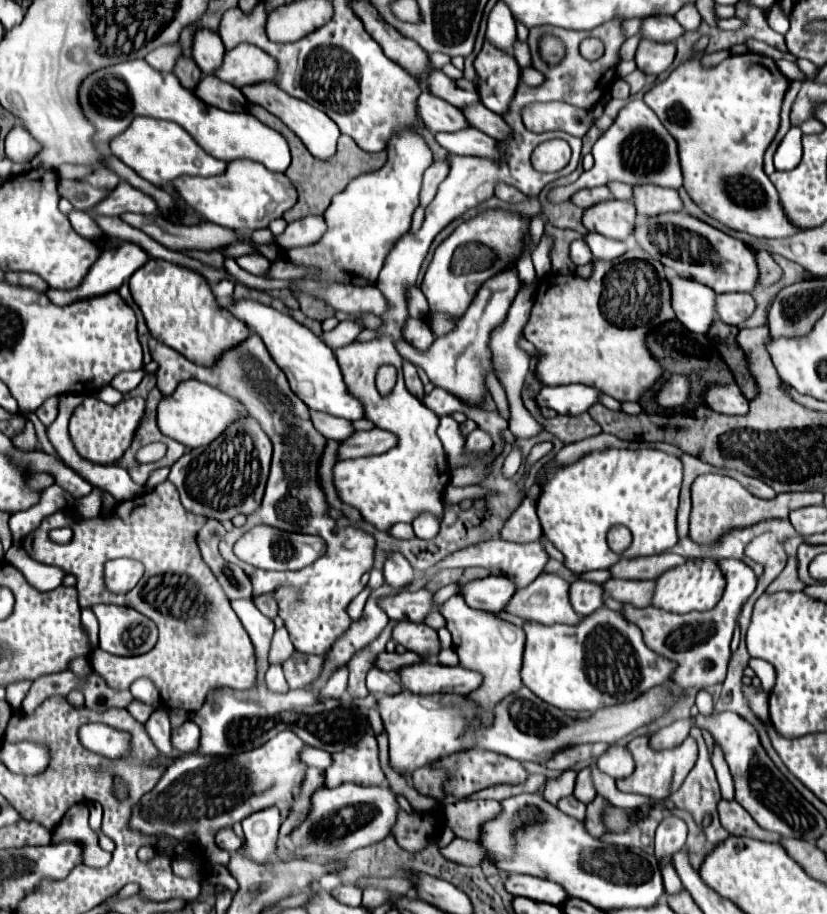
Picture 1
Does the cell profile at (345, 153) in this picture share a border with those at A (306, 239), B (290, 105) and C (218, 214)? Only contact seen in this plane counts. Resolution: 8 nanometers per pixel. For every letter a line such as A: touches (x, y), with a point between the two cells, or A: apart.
A: touches (304, 216)
B: touches (296, 134)
C: touches (296, 191)

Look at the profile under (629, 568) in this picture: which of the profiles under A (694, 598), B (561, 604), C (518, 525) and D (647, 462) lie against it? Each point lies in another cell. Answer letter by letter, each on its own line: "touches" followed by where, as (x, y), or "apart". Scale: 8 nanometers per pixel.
A: touches (670, 568)
B: apart
C: apart
D: touches (638, 556)

